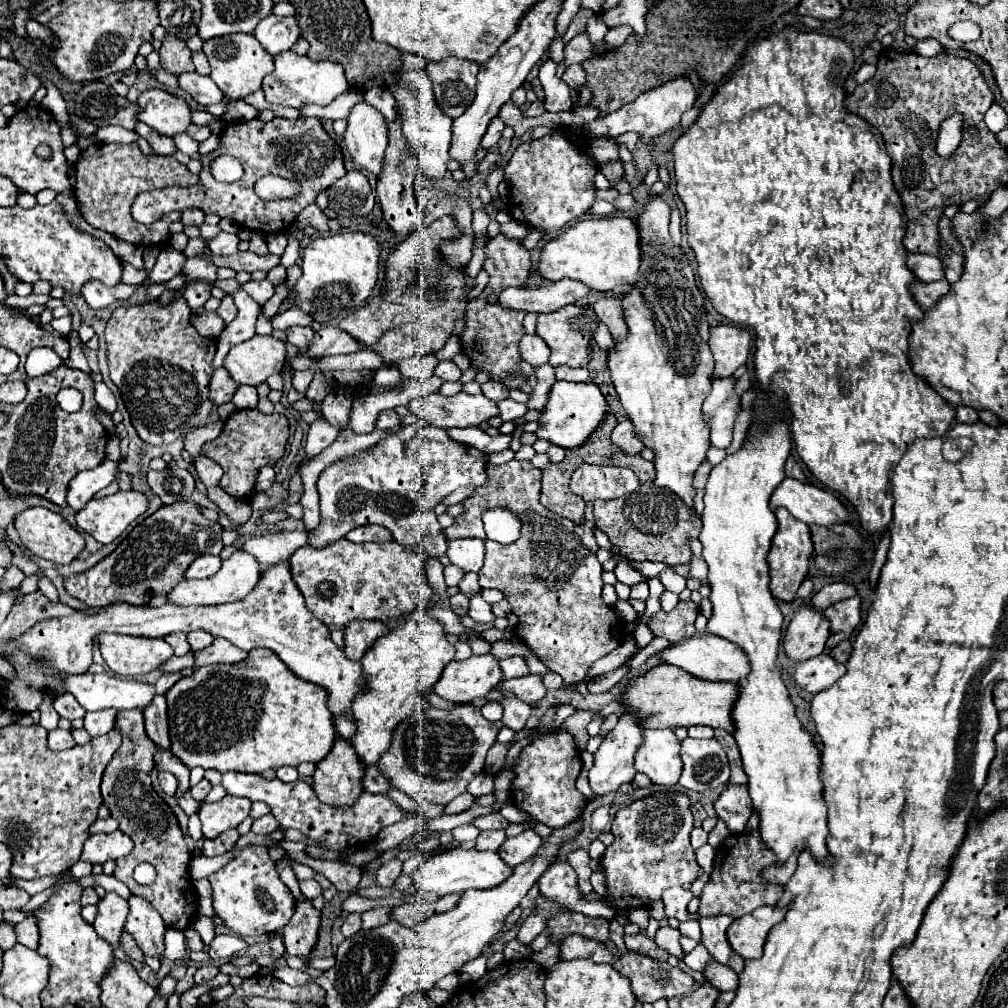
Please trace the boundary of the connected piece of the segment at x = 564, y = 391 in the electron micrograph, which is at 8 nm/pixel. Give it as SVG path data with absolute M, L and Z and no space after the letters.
M556 382L550 390L550 398L546 408L542 410L540 428L536 430L538 438L546 438L552 444L558 444L562 448L578 448L582 446L598 426L604 424L606 416L610 412L610 406L600 392L600 388L594 382L574 384L574 382Z

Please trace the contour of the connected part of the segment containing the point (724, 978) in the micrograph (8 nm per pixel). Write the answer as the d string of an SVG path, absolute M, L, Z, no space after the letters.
M710 962L704 970L704 978L708 978L708 982L720 992L730 992L730 990L734 992L738 988L738 974L734 970L728 970L728 966L720 962Z

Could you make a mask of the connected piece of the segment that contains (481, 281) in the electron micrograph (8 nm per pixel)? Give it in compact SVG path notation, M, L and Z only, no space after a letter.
M482 268L476 277L476 288L472 290L470 294L468 294L467 300L471 301L472 299L478 297L486 287L488 280L489 276L487 272Z

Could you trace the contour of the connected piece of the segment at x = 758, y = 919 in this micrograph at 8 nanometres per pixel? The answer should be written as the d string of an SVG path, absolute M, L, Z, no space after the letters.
M764 906L764 908L756 908L746 916L736 918L726 932L734 952L740 954L744 960L760 958L770 928L778 924L784 918L784 914L786 914L784 908Z

